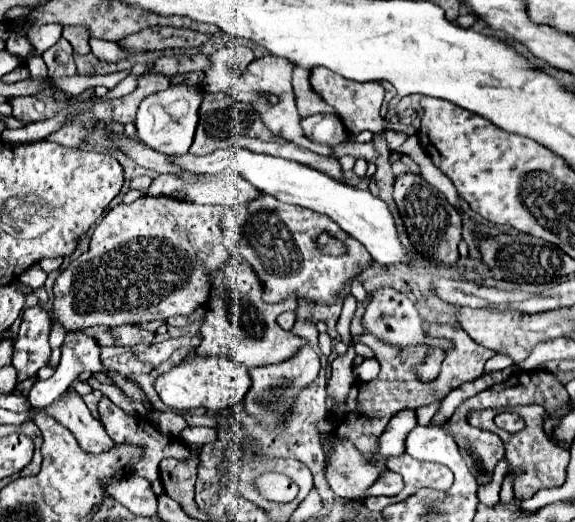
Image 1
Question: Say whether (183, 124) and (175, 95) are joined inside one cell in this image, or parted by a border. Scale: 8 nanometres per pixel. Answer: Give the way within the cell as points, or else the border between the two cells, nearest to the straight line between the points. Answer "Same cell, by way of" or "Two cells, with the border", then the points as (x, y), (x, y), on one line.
Same cell, by way of (188, 119), (193, 99)

